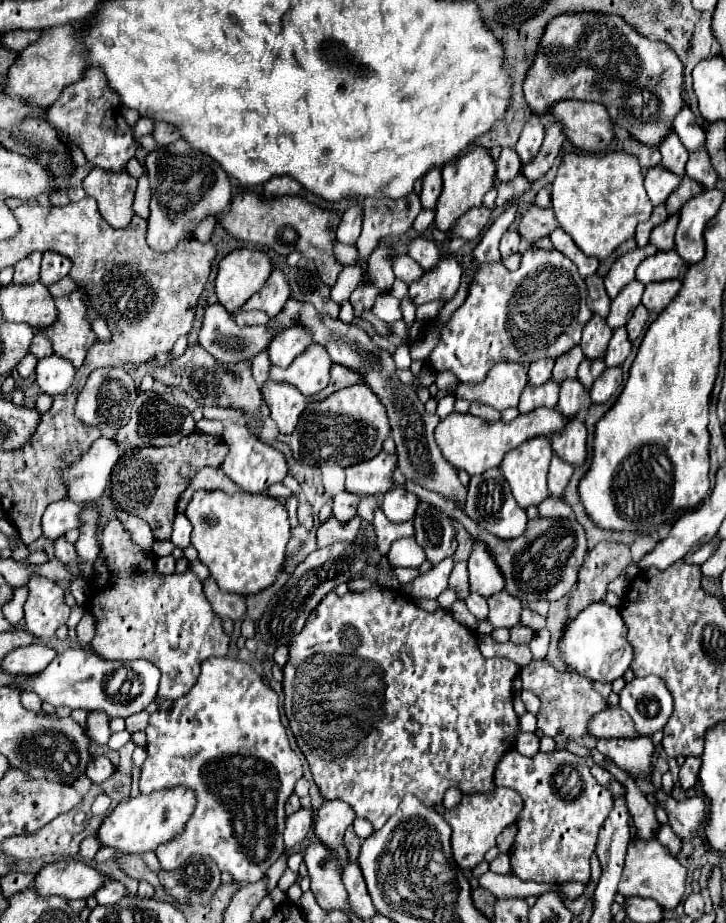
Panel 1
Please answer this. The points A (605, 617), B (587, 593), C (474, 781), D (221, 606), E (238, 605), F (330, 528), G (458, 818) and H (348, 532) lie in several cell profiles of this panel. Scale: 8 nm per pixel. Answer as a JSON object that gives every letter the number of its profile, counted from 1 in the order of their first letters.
{"A":1,"B":2,"C":3,"D":4,"E":4,"F":5,"G":6,"H":5}

